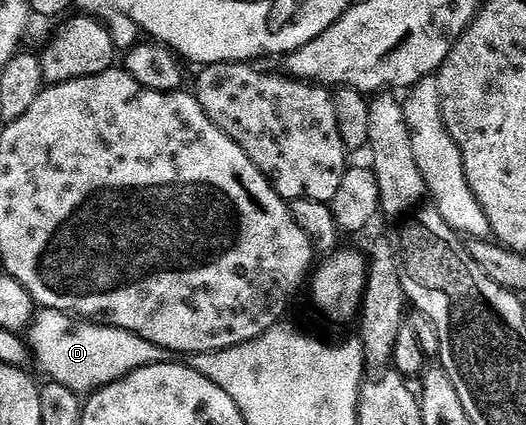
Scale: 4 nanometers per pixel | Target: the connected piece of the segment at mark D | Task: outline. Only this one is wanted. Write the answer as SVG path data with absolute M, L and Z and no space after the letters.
M46 308L40 309L36 315L29 331L29 346L34 357L35 354L39 357L50 381L63 382L65 388L76 392L97 391L140 370L142 366L169 362L173 358L171 351L154 346L139 334L116 326L104 326L98 320L84 320L65 310Z

